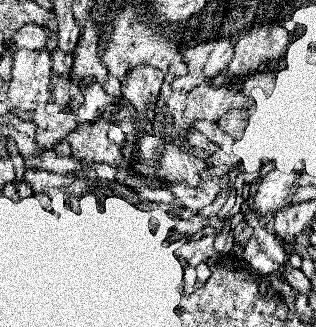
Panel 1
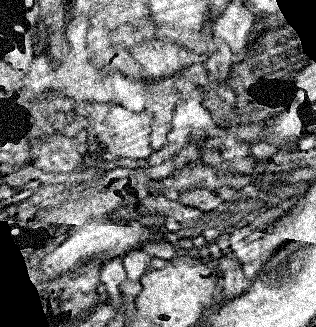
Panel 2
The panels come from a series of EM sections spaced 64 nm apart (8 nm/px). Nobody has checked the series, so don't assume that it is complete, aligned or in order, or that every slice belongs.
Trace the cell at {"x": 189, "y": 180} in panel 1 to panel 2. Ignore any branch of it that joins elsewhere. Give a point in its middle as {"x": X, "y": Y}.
{"x": 125, "y": 136}

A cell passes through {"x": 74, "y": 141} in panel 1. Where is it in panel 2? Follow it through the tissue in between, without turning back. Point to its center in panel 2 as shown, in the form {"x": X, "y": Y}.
{"x": 61, "y": 155}

